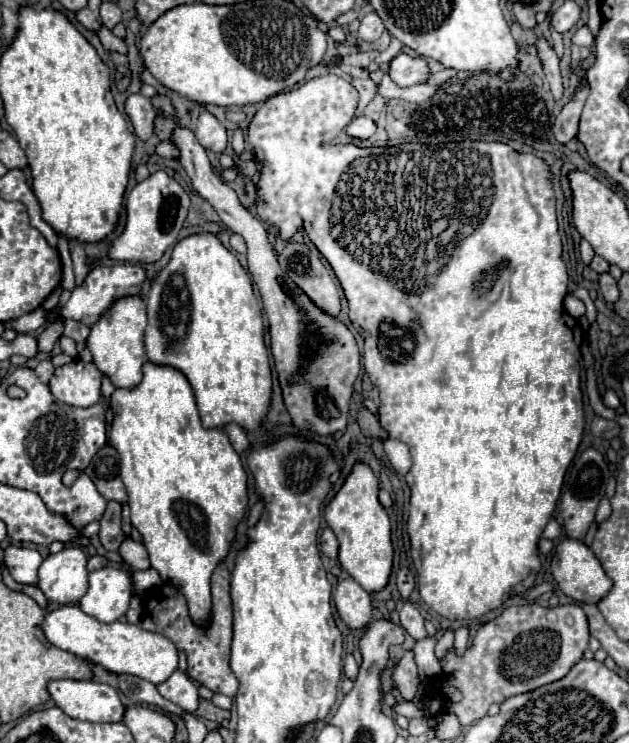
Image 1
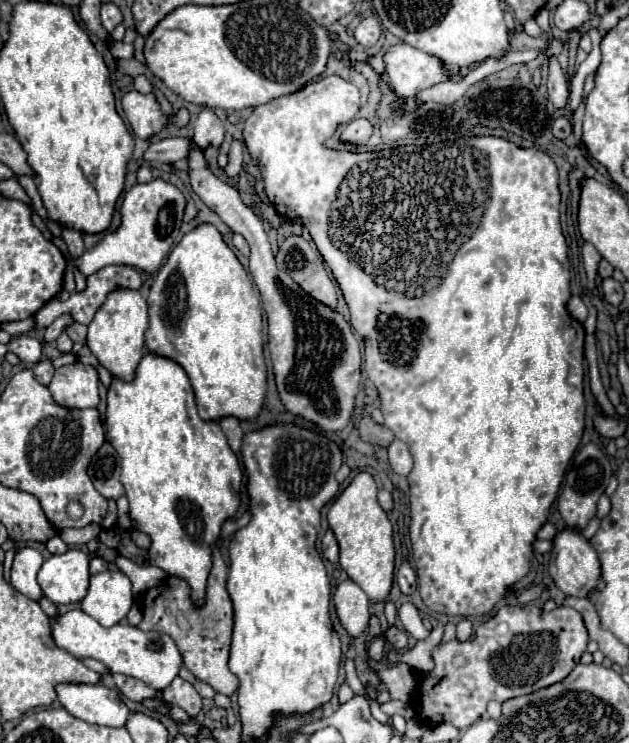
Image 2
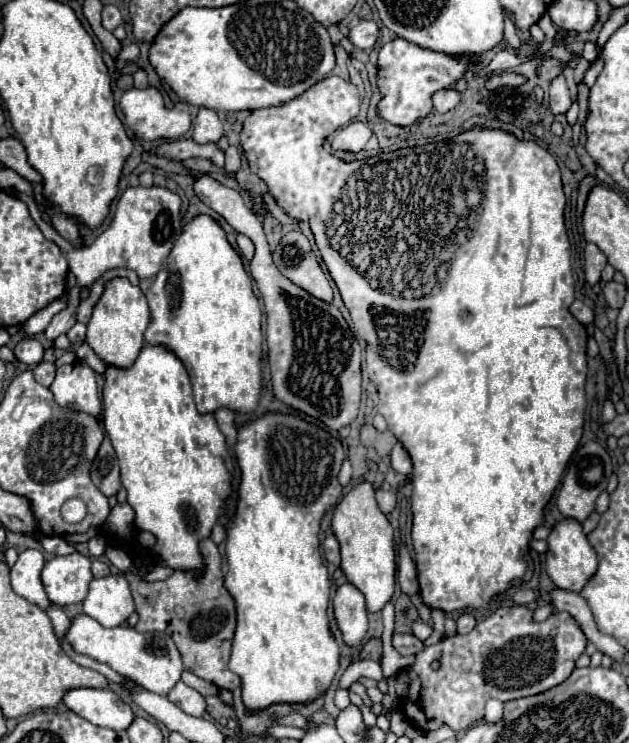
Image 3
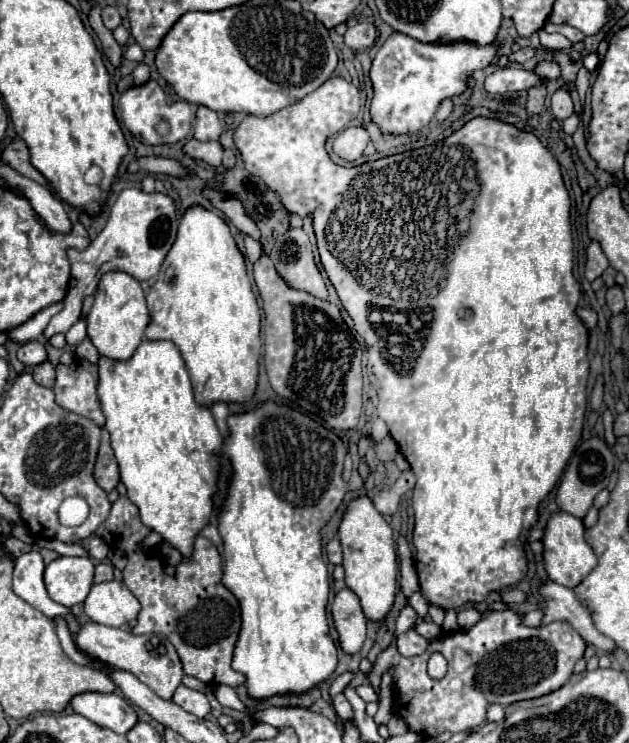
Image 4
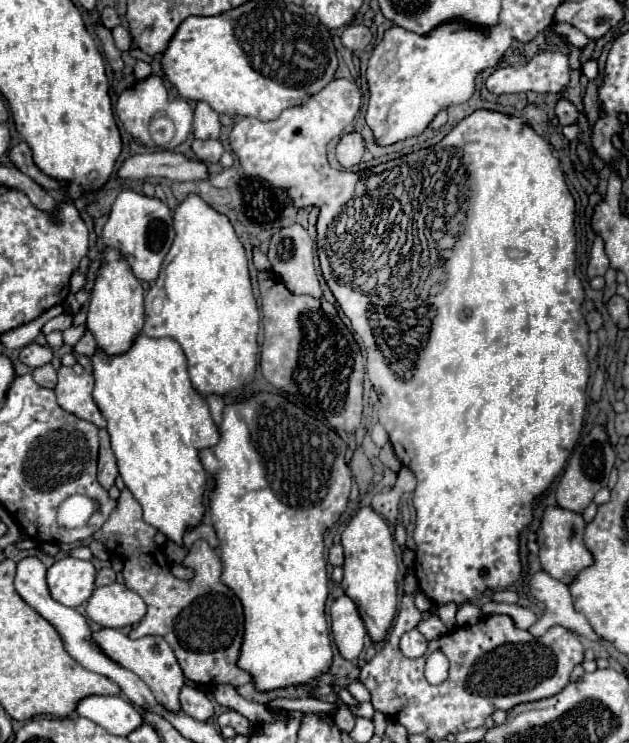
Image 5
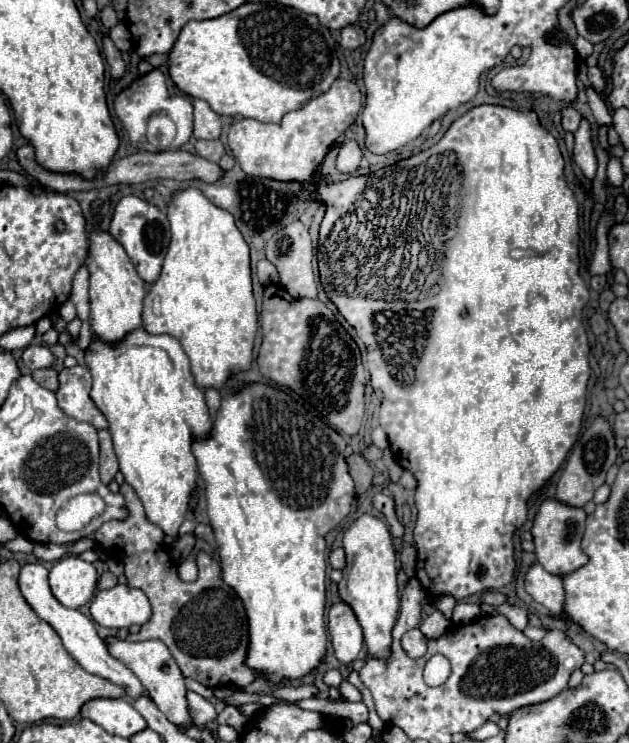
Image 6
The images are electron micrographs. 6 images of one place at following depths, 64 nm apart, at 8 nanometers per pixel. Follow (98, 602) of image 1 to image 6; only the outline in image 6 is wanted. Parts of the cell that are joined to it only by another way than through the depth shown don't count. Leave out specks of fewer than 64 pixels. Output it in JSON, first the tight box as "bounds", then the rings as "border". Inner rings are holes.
{"bounds":[90,584,150,628],"border":[[[118,584],[110,590],[98,590],[90,602],[92,620],[106,628],[130,628],[132,624],[144,624],[150,618],[150,602],[142,590]]]}

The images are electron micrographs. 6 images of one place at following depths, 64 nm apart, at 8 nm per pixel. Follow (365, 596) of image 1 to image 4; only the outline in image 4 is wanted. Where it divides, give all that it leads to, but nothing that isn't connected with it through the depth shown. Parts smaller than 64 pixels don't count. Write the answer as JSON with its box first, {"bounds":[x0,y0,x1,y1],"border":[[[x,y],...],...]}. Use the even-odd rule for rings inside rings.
{"bounds":[332,588,366,654],"border":[[[342,588],[332,602],[334,626],[340,634],[340,646],[348,654],[356,654],[366,640],[366,616],[360,606],[360,598],[350,590]]]}

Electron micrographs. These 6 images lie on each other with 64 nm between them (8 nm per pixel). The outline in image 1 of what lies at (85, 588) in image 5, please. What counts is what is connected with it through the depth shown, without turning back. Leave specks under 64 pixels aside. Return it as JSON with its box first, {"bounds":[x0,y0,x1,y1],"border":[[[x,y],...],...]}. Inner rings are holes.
{"bounds":[38,546,88,604],"border":[[[66,546],[58,554],[50,554],[38,570],[38,586],[44,596],[58,604],[76,604],[88,590],[88,570],[86,556],[78,546]]]}

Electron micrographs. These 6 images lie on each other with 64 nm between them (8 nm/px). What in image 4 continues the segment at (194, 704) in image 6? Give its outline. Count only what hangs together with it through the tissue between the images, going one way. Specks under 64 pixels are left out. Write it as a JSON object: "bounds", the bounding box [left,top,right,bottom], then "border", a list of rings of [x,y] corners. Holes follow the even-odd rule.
{"bounds":[172,684,210,718],"border":[[[180,684],[172,696],[172,702],[178,704],[180,708],[184,708],[186,712],[198,716],[198,718],[204,718],[208,712],[210,712],[210,704],[206,700],[206,696],[198,690],[192,690],[192,688],[186,688],[184,684]]]}

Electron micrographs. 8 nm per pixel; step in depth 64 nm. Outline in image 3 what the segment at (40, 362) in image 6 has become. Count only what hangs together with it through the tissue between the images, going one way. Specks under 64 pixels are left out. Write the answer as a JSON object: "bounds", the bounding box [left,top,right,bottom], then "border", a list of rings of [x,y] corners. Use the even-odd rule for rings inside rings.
{"bounds":[14,338,44,364],"border":[[[26,338],[26,340],[20,340],[20,342],[16,344],[14,354],[16,354],[16,358],[18,358],[20,362],[24,362],[24,364],[38,364],[38,362],[42,362],[44,348],[42,348],[42,344],[40,344],[38,340]]]}

